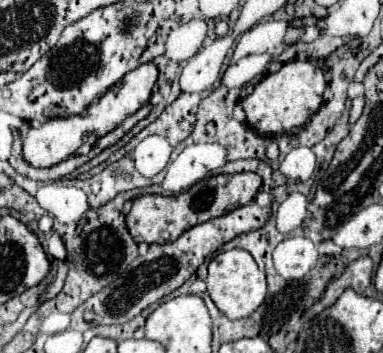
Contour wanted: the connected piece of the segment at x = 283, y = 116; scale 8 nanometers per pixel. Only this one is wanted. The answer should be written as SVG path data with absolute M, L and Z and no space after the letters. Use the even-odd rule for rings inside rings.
M293 59L286 62L278 72L262 78L254 86L254 92L242 98L240 104L246 112L246 122L254 132L280 136L294 128L304 126L310 120L310 116L322 106L324 88L326 88L326 80L320 67L309 60Z

